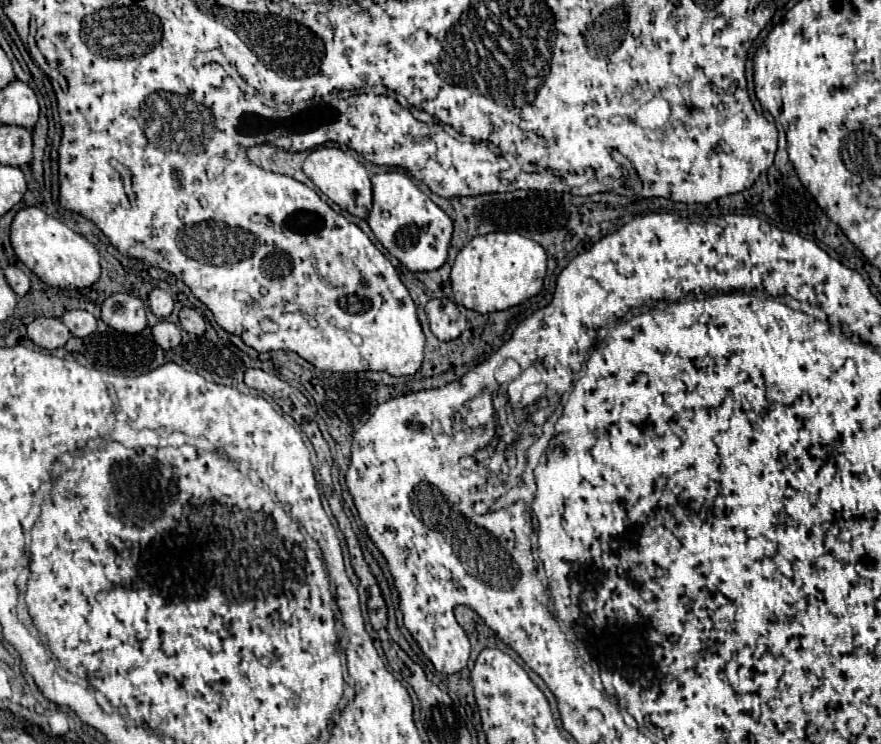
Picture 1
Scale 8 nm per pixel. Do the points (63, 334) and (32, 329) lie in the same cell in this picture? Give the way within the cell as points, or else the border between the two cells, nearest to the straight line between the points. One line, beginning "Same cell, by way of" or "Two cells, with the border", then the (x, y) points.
Same cell, by way of (50, 327)

